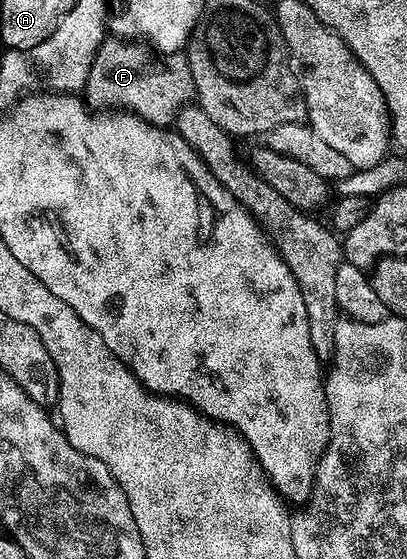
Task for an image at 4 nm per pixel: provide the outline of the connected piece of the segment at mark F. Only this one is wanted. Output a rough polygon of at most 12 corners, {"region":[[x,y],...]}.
{"region":[[105,40],[89,107],[171,127],[196,93],[187,55]]}

